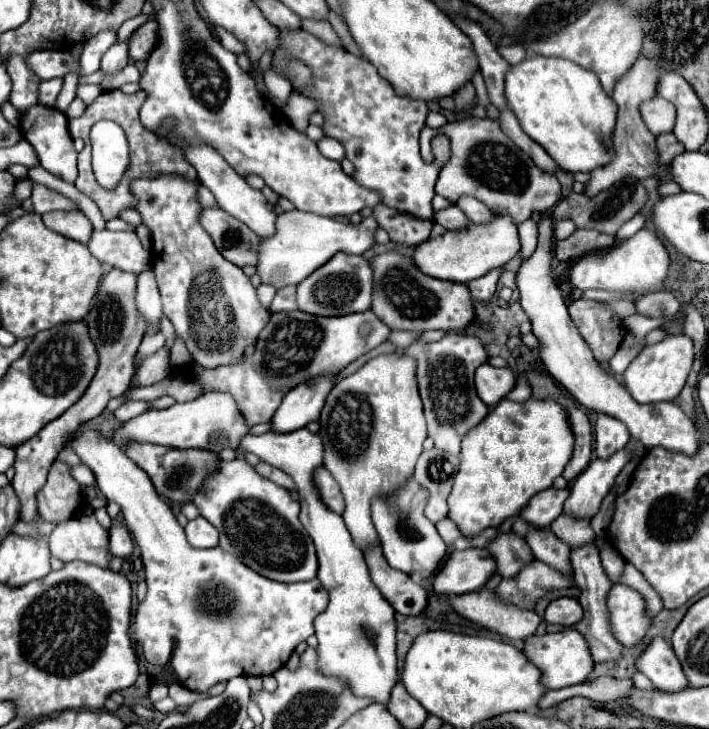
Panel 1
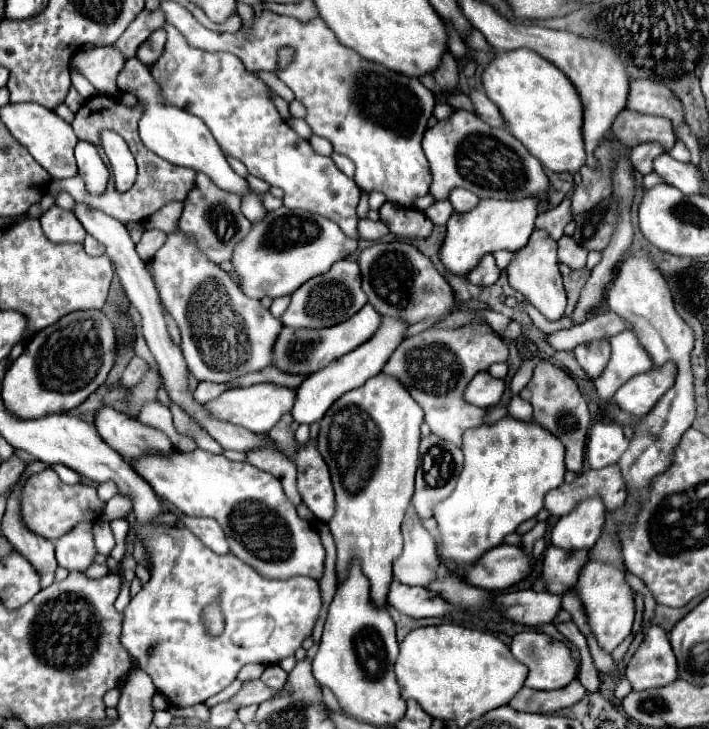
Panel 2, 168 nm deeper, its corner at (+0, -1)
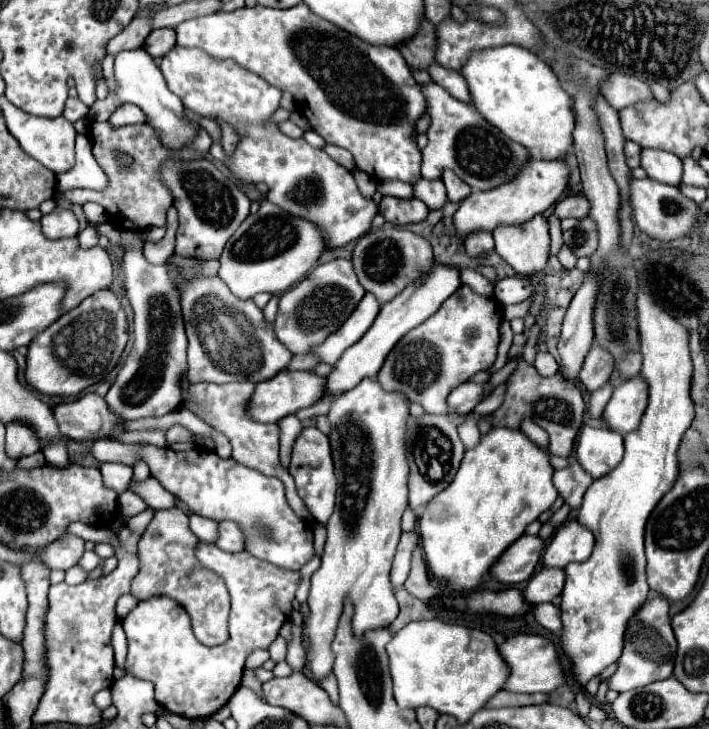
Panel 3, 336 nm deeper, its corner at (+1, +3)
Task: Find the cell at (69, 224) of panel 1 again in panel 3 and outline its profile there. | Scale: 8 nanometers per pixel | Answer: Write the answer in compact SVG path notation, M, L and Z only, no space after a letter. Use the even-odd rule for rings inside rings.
M56 206L50 214L42 216L42 232L56 240L56 238L74 238L78 234L78 218L72 210Z

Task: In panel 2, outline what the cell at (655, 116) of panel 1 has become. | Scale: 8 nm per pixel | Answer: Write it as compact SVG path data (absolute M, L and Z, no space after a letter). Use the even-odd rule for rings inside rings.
M621 110L613 122L613 134L627 148L639 146L643 142L657 142L669 152L675 146L675 132L669 118L637 114L633 110Z

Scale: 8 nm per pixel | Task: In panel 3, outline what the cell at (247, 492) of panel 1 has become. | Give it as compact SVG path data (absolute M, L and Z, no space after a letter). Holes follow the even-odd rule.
M110 438L96 440L92 446L92 456L98 462L122 462L128 466L134 466L136 462L146 462L150 468L150 476L156 478L168 492L172 492L176 496L176 500L184 502L190 512L204 516L204 518L212 518L216 522L220 522L220 520L236 522L244 534L246 550L260 560L272 562L272 564L282 566L282 568L300 570L314 556L314 534L288 506L288 502L284 498L282 482L278 478L264 476L258 470L252 470L244 464L238 464L234 458L224 460L214 450L206 450L206 448L192 448L186 452L174 452L170 448L158 448L158 446L148 446L148 444L122 444L118 440L110 440Z

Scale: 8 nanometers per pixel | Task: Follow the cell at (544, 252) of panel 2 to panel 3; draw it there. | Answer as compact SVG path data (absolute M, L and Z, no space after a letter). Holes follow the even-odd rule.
M534 216L522 226L500 226L494 230L496 252L520 276L538 274L548 266L550 234L544 216Z

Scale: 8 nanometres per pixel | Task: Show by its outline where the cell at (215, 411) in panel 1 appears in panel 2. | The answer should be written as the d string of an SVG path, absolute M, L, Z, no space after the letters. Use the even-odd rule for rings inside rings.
M253 384L249 388L233 388L225 394L221 394L219 398L211 400L205 404L205 408L225 420L225 422L233 422L237 426L243 426L255 434L267 434L283 414L291 412L293 408L293 402L295 402L295 394L297 390L295 388L285 388L285 386L277 386L277 384Z

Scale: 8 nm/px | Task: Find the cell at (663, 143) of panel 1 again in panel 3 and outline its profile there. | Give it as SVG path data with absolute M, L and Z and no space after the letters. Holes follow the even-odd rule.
M626 142L624 154L626 154L626 160L628 160L630 168L638 168L640 166L640 150L642 148L636 142Z

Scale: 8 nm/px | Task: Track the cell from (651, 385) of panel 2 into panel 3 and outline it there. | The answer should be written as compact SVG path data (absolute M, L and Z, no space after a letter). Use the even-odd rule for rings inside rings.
M642 376L626 380L614 388L614 394L602 414L612 430L628 434L636 430L648 404L648 382Z

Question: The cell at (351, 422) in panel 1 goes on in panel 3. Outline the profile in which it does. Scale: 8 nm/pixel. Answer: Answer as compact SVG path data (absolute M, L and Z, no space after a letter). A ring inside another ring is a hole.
M364 378L356 388L336 396L328 412L330 422L330 446L332 460L338 478L336 508L328 520L328 540L320 568L312 574L312 586L308 596L310 616L306 620L306 632L310 638L308 666L316 678L330 674L330 642L334 640L336 624L342 614L342 602L348 596L354 602L352 630L362 634L370 628L384 628L398 616L398 602L390 584L392 558L400 540L400 518L408 506L408 458L406 458L406 430L410 418L410 400L400 392L388 392L376 382L376 378Z

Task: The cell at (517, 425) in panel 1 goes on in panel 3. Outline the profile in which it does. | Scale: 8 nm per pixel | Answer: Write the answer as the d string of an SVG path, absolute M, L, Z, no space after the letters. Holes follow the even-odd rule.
M490 428L490 432L484 434L474 448L466 450L452 484L436 498L432 498L432 502L424 506L418 518L422 550L430 574L440 584L450 586L456 592L476 588L482 576L488 572L488 566L496 562L502 550L520 538L524 534L524 528L554 504L558 492L552 484L554 466L550 464L550 456L550 450L534 446L534 442L522 430L508 428Z

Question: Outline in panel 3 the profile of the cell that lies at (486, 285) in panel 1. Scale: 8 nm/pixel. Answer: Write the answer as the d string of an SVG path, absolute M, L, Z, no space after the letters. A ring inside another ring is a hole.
M474 232L464 240L466 254L470 258L478 258L490 250L494 250L494 238L490 232Z

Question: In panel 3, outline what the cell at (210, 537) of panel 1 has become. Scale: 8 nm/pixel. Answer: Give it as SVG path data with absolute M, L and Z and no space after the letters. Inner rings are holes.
M218 522L218 538L216 538L216 546L220 550L226 552L240 552L244 550L244 536L238 528L236 522Z

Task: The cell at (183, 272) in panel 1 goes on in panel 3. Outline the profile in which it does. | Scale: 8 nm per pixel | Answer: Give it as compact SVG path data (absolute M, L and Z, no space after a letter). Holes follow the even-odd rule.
M168 258L168 276L180 292L180 306L188 336L188 380L196 382L262 382L276 376L292 358L276 338L274 326L264 322L262 310L252 300L236 298L218 276L192 276L184 280L178 266Z

